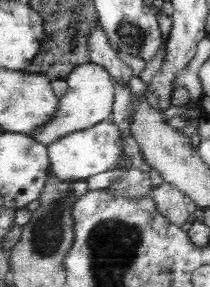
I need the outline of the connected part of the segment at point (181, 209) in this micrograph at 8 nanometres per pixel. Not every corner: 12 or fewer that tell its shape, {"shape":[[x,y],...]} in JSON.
{"shape":[[163,182],[151,191],[157,212],[175,225],[187,222],[185,194]]}

